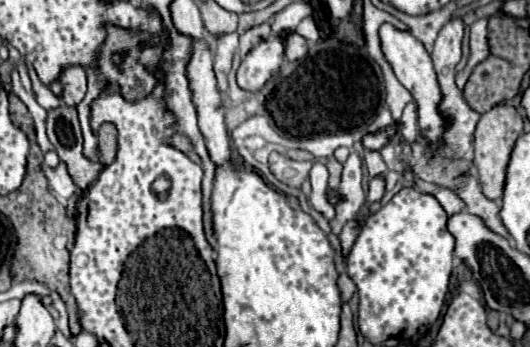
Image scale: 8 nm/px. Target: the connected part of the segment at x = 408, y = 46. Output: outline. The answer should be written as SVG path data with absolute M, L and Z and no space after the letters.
M384 24L380 28L380 40L382 40L382 52L386 56L386 60L392 64L396 78L402 82L402 86L412 94L414 102L416 102L416 112L418 112L418 128L428 128L428 148L436 150L444 144L442 134L448 130L450 120L440 114L438 106L442 102L442 90L432 66L432 58L430 54L424 50L424 46L410 34L410 32L400 32L396 30L392 24Z

